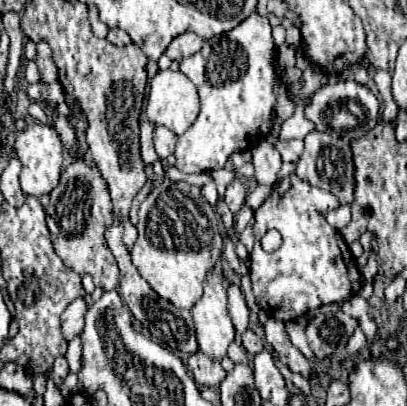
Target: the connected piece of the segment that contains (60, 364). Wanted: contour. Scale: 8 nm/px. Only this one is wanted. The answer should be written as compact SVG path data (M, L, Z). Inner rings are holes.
M58 356L56 360L54 360L54 368L52 368L52 380L54 380L54 384L56 386L60 386L62 384L62 380L68 376L68 362L66 362L66 358L64 356Z

